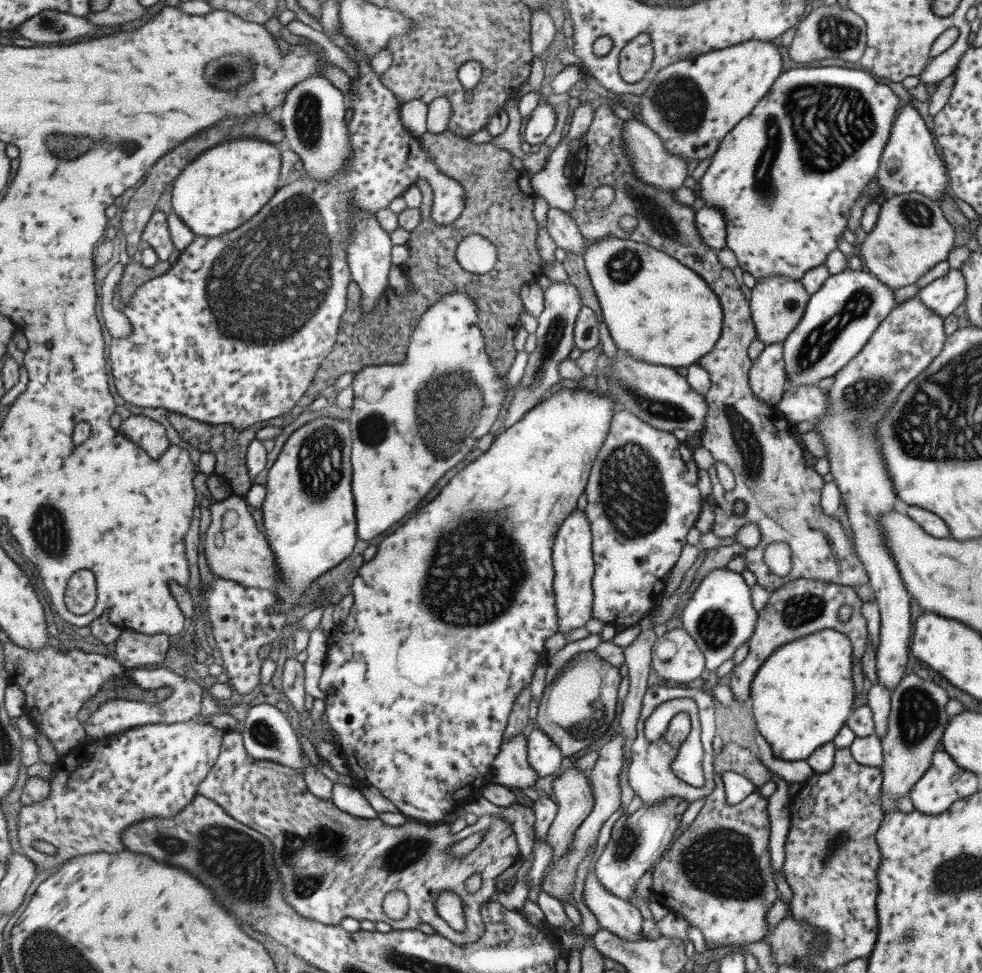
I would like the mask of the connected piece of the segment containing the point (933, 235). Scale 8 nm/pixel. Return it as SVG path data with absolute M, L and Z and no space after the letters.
M918 192L896 194L880 204L877 221L859 249L842 237L836 249L850 259L861 256L865 270L877 281L895 291L900 287L914 287L919 278L938 263L946 261L954 244L951 224L944 218L940 206L933 199Z

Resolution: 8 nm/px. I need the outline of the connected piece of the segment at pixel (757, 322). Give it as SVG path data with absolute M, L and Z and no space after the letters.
M772 274L756 283L751 289L748 302L756 339L765 345L782 342L795 328L809 298L810 295L803 289L799 280L791 280L791 278L778 276L778 274Z

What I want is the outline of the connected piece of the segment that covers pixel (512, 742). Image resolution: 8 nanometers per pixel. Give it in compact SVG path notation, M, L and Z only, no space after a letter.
M523 733L503 741L501 752L493 763L491 782L519 789L535 786L539 774L531 768L528 756L528 738Z

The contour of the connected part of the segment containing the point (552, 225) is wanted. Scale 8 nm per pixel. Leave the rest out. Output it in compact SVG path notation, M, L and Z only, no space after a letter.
M549 205L546 222L546 226L549 228L549 237L556 248L563 249L566 254L582 256L585 253L583 238L567 211Z

